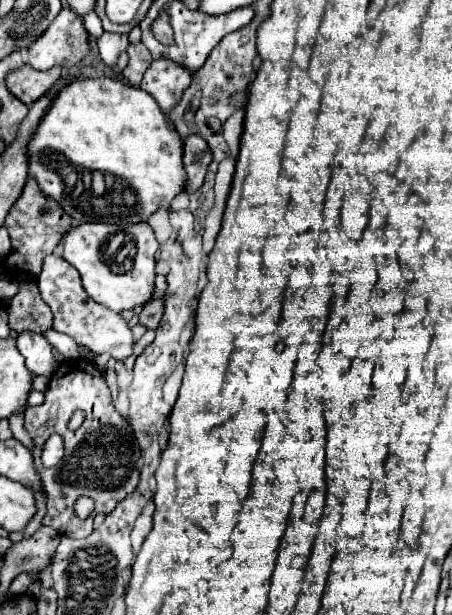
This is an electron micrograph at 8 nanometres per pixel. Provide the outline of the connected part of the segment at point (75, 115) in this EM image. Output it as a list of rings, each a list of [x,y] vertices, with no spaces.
[[[84,77],[66,83],[52,99],[46,115],[26,147],[28,175],[40,185],[46,197],[52,197],[74,219],[74,223],[126,223],[148,221],[158,205],[170,207],[170,201],[182,193],[186,175],[182,165],[182,139],[168,127],[158,103],[150,93],[110,77]]]

